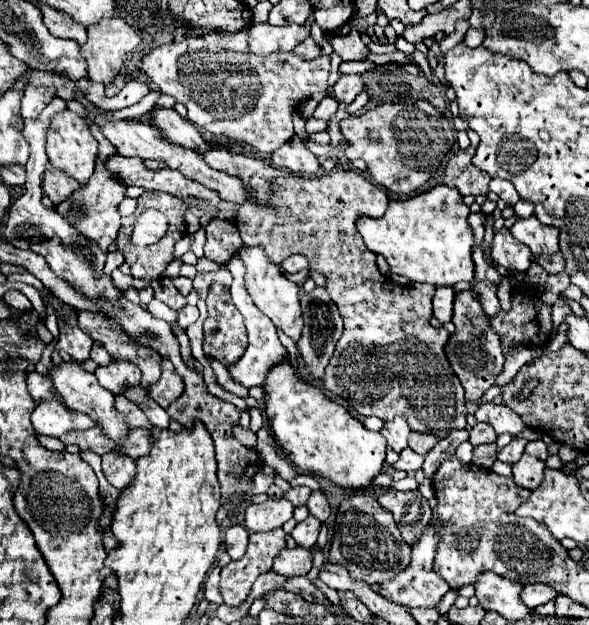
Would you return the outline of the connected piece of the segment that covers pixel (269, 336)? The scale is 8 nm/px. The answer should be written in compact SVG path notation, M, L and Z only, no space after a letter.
M233 257L229 263L227 263L227 269L231 271L233 275L233 285L231 285L231 297L233 297L233 303L237 305L237 309L241 311L241 315L245 317L245 327L247 330L248 347L247 351L233 363L233 365L227 365L227 371L231 375L233 381L241 383L243 387L253 387L253 385L261 385L265 381L265 375L269 371L271 365L275 365L277 361L281 361L285 357L285 347L281 345L279 337L277 337L277 329L275 325L267 319L265 313L261 313L255 303L249 299L249 293L245 291L245 285L243 285L243 275L245 275L245 265L241 263L241 259Z

